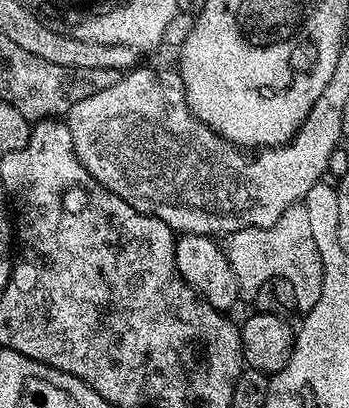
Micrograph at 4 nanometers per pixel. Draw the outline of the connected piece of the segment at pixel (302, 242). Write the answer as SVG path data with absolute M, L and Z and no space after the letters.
M303 204L287 208L287 212L283 212L283 216L267 228L243 228L224 235L223 249L238 282L240 297L245 300L253 300L267 280L288 278L293 274L292 270L317 262L315 239L311 237L311 219L307 217L307 208Z

